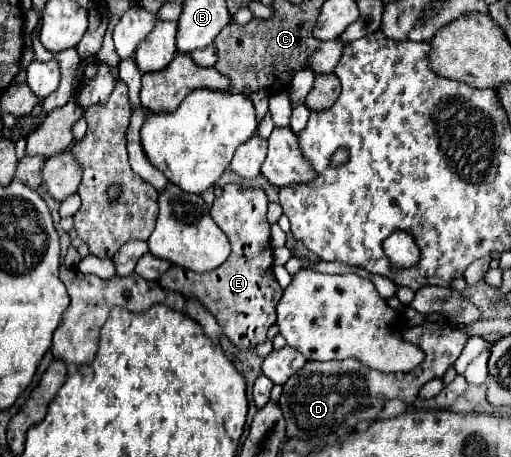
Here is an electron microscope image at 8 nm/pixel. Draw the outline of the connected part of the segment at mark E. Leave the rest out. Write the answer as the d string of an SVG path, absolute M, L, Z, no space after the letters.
M228 184L220 198L214 200L210 214L220 230L228 236L232 252L228 260L212 272L198 274L180 266L172 266L158 280L162 288L170 288L186 294L186 298L198 300L220 324L222 332L238 348L254 348L266 340L268 328L276 322L274 306L282 296L282 288L272 274L272 246L270 246L270 222L266 218L268 198L260 188L240 188Z

